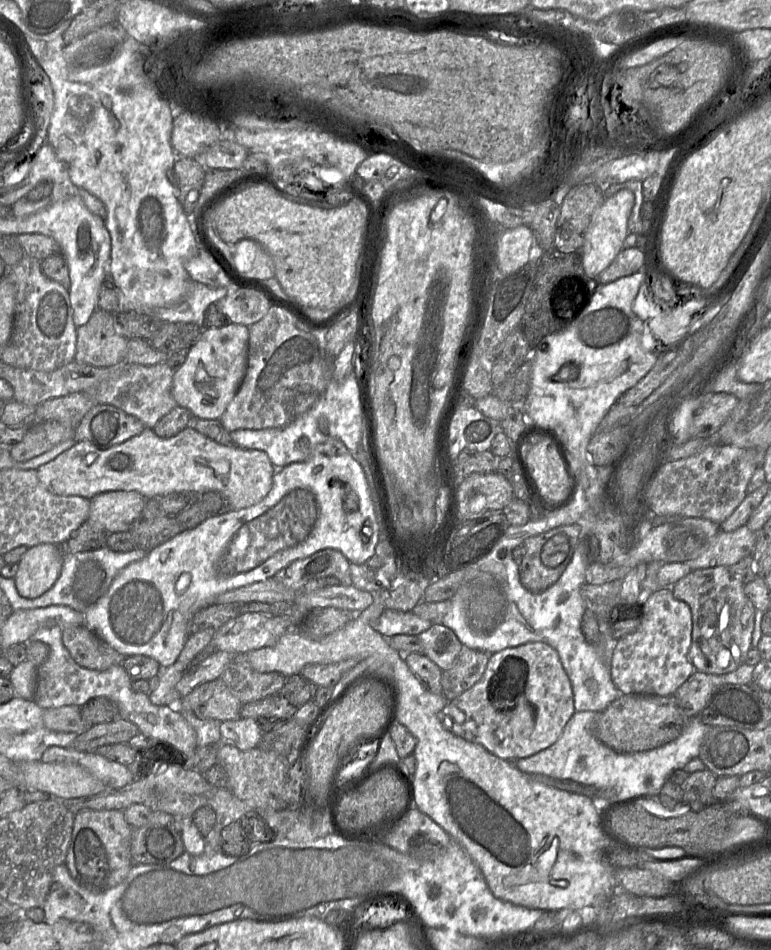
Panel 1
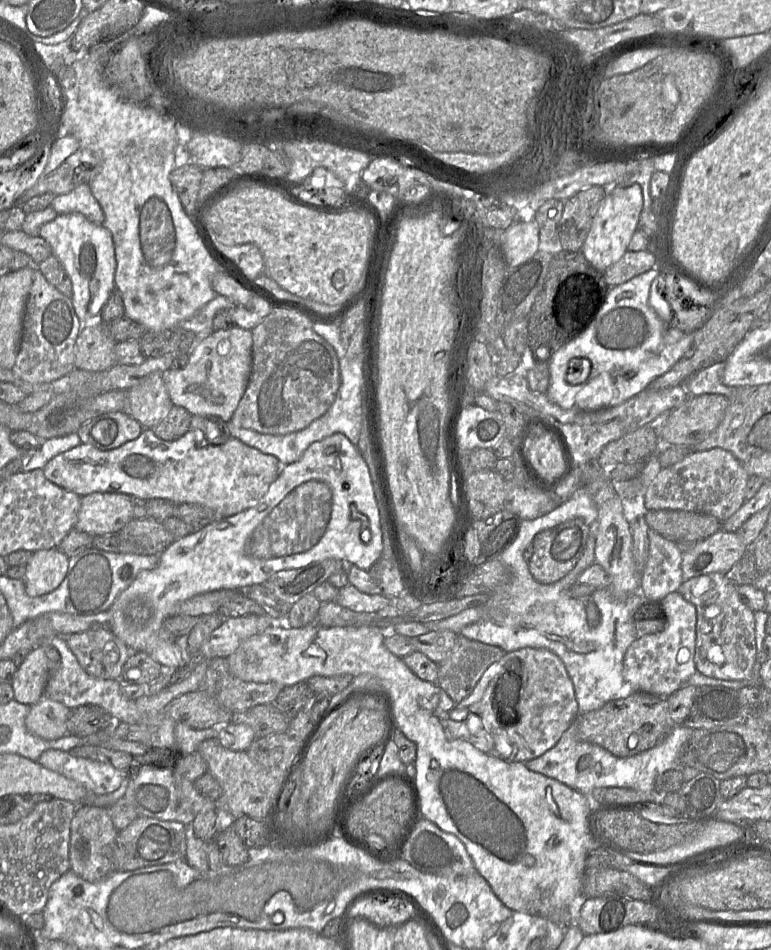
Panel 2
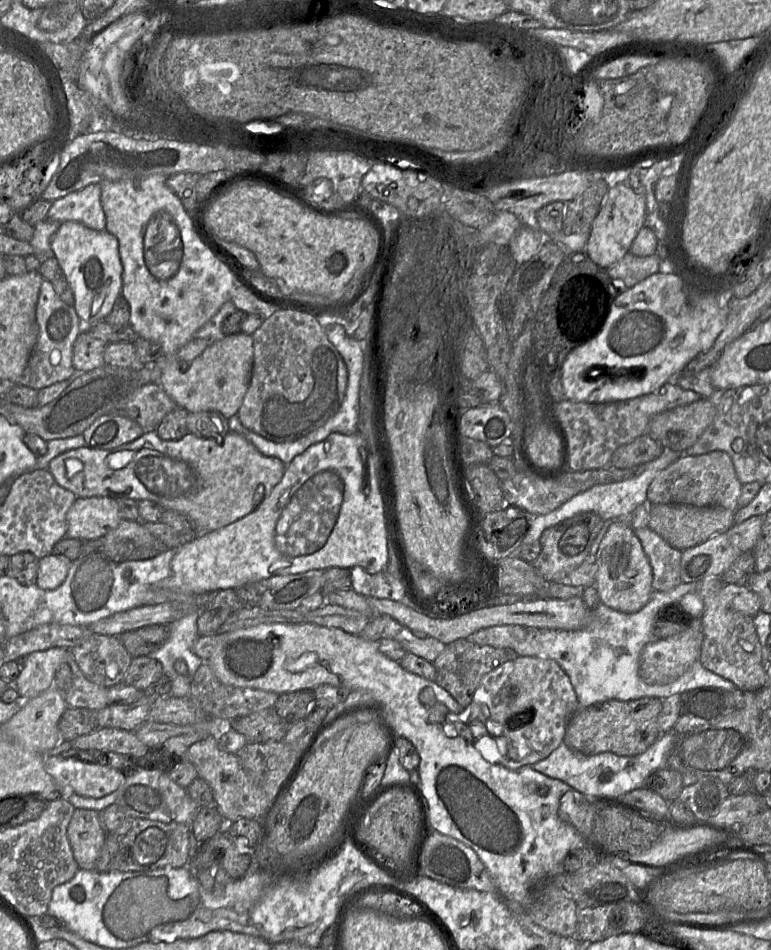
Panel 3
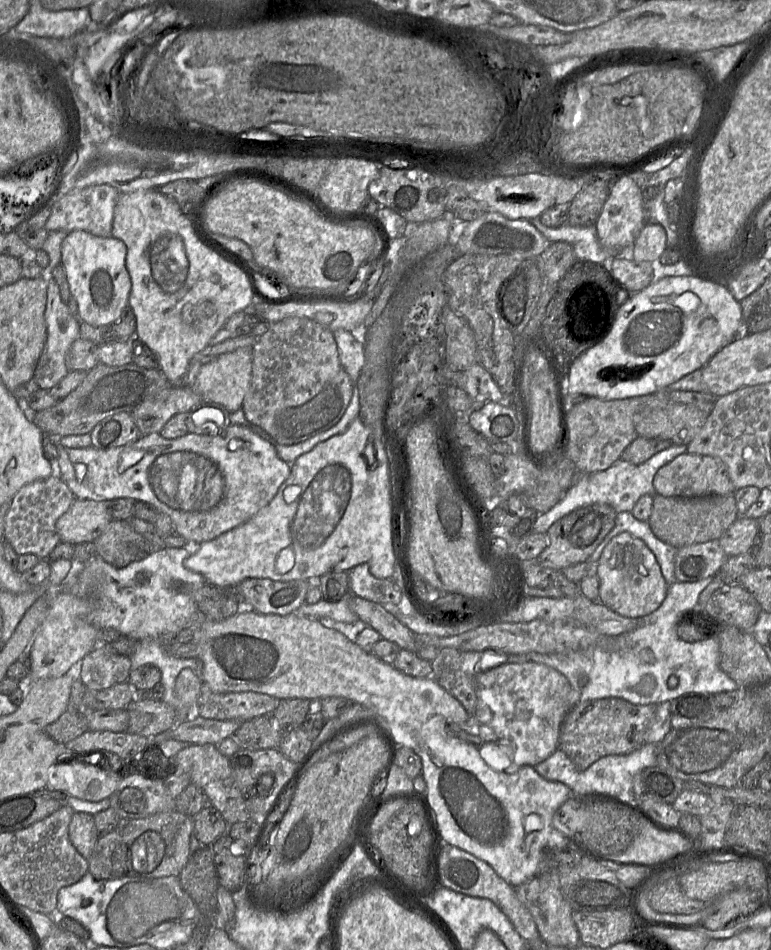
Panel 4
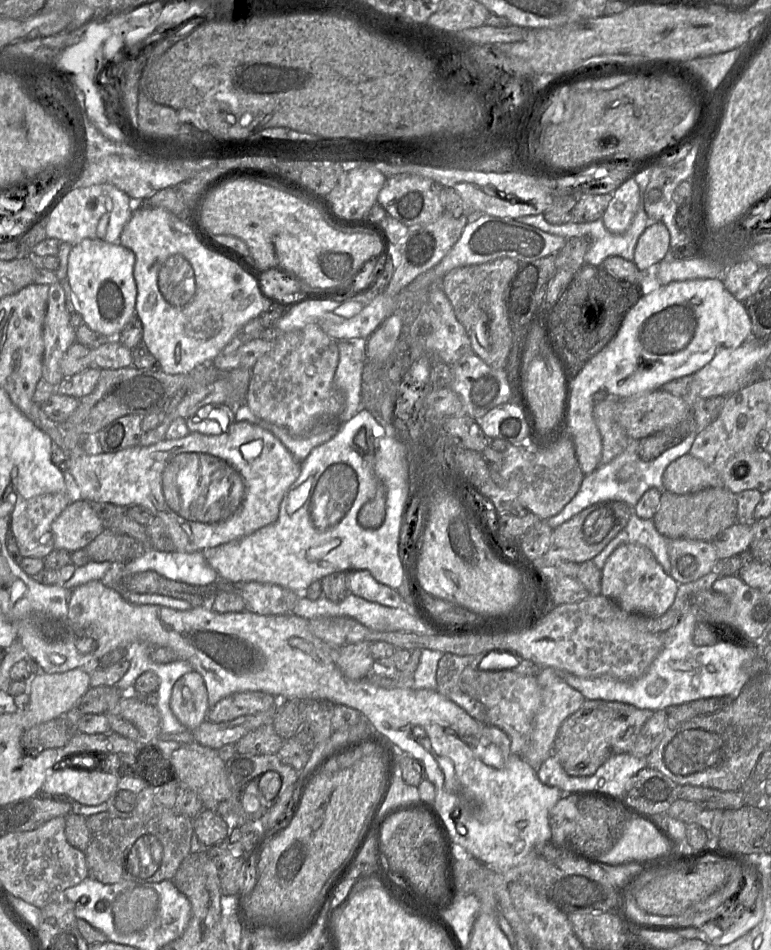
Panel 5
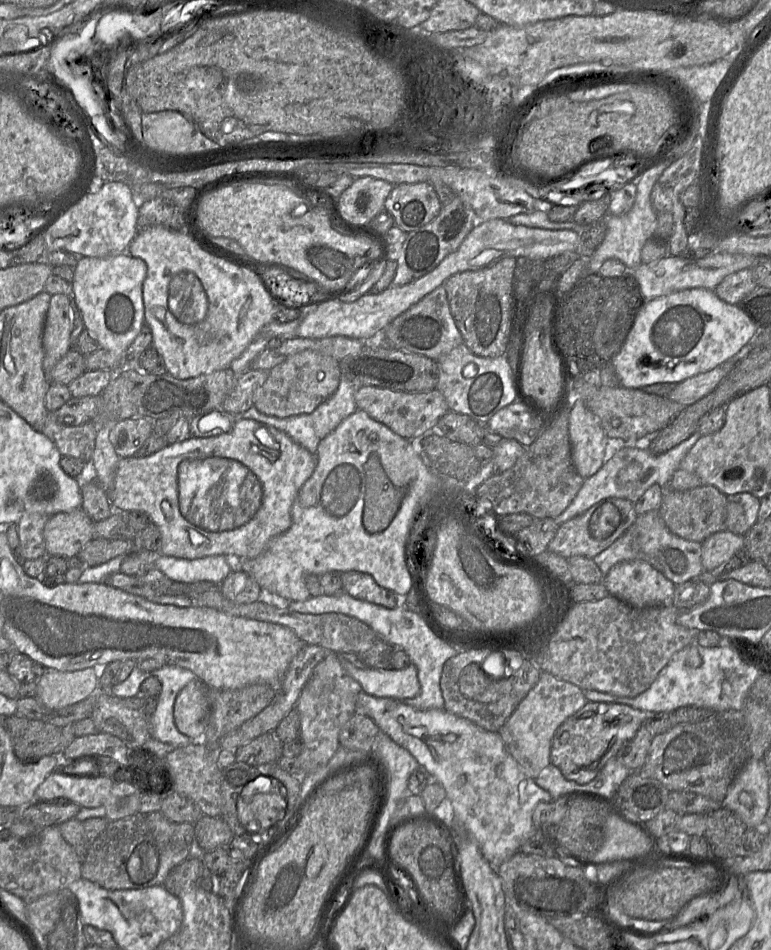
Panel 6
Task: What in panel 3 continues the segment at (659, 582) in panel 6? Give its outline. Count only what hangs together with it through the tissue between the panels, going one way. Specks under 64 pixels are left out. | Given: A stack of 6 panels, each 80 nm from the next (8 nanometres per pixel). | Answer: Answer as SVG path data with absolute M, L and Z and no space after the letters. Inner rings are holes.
M628 522L611 523L597 551L596 564L598 570L594 585L601 603L624 613L635 613L647 604L653 592L652 568L641 542Z

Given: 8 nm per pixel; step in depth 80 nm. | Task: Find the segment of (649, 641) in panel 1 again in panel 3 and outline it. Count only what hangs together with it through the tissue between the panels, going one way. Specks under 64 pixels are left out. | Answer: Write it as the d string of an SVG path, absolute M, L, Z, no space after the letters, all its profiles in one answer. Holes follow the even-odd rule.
M696 592L686 594L678 602L693 616L691 626L669 638L658 639L650 642L642 649L639 658L638 674L647 684L665 685L678 679L685 671L696 661L699 660L700 648L703 641L703 632L701 627L701 615L704 610L704 604Z

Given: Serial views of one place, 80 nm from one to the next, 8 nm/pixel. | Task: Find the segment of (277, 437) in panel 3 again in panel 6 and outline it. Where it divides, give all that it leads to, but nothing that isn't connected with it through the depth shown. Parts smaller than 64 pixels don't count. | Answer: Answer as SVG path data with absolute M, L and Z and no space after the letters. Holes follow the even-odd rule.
M313 350L302 351L269 370L266 381L254 393L253 407L279 418L309 414L334 394L340 377L339 360Z

